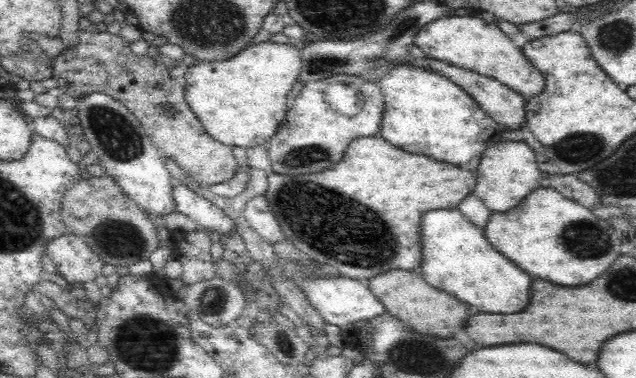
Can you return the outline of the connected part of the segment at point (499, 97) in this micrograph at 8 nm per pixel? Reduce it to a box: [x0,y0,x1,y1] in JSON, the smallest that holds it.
[386,55,525,130]

